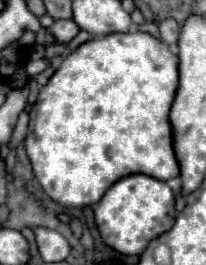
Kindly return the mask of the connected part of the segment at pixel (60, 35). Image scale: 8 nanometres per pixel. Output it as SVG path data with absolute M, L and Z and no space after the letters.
M56 20L50 32L56 36L56 42L70 42L80 32L80 26L74 20Z

